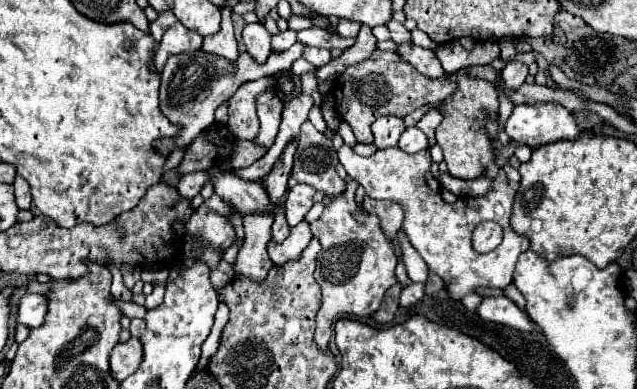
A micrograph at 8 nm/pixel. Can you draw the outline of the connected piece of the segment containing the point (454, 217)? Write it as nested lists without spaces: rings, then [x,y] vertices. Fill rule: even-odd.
[[[343,144],[337,150],[337,156],[347,174],[365,188],[365,194],[369,198],[393,200],[403,208],[405,218],[401,230],[409,238],[411,246],[427,262],[429,270],[445,282],[451,298],[461,300],[465,294],[471,294],[475,286],[491,286],[503,290],[507,284],[511,284],[515,262],[521,252],[529,250],[529,242],[527,238],[517,236],[509,226],[515,190],[509,186],[503,170],[499,170],[491,184],[491,190],[485,196],[461,196],[453,204],[445,204],[441,200],[437,180],[431,176],[429,150],[403,154],[403,150],[399,148],[383,148],[369,158],[363,158],[355,154],[353,148]],[[481,220],[493,220],[503,226],[503,242],[489,254],[477,254],[471,246],[471,230]]]

